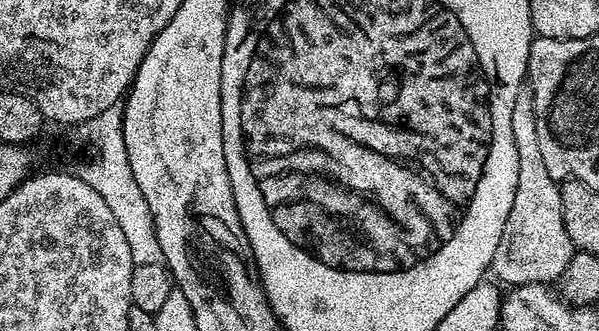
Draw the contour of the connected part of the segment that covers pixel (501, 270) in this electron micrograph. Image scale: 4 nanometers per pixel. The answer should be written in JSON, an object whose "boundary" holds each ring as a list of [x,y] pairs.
{"boundary":[[[527,84],[519,89],[513,104],[513,144],[517,144],[517,192],[513,192],[513,208],[509,208],[509,220],[505,220],[501,244],[497,244],[497,252],[493,252],[490,273],[496,274],[494,277],[507,288],[551,284],[559,279],[561,272],[565,272],[565,264],[569,264],[576,249],[569,240],[569,232],[565,232],[560,183],[549,176],[545,159],[541,156],[535,101]]]}

